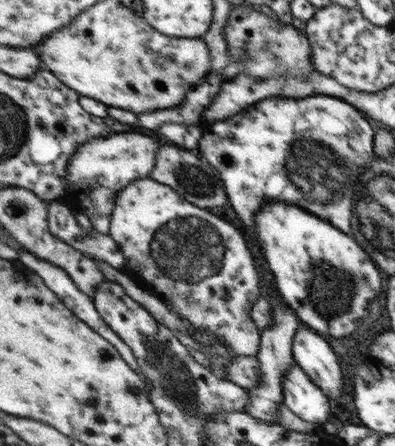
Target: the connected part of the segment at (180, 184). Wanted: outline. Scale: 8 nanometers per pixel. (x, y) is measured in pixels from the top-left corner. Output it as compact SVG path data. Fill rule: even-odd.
M162 145L163 151L159 151L159 167L154 167L153 173L149 175L151 179L157 180L158 183L165 183L167 186L174 188L175 191L183 191L183 195L187 195L186 200L189 203L198 204L199 207L223 207L227 203L227 195L223 191L223 181L217 177L215 170L215 183L213 183L213 166L201 159L197 159L195 155L191 155L189 150L179 149L173 145Z

